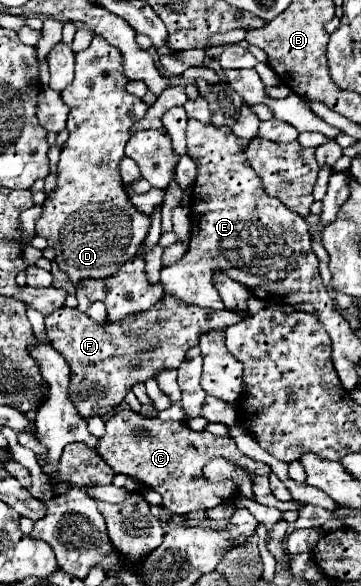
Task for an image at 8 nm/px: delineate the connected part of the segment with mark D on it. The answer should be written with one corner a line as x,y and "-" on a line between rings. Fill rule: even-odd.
93,36
93,42
87,50
75,56
75,78
71,86
61,92
63,102
71,108
67,130
69,140
61,150
61,158
57,164
57,186
51,194
47,194
43,202
41,218
35,222
37,236
43,236
49,242
49,248
55,250
55,262
61,272
69,276
69,280
77,286
81,280
103,280
131,260
147,232
151,228
151,218
139,212
121,182
119,164
125,158
125,144
131,136
131,126
145,116
147,104
137,96
125,92
125,72
121,72
121,52
113,48
101,36

